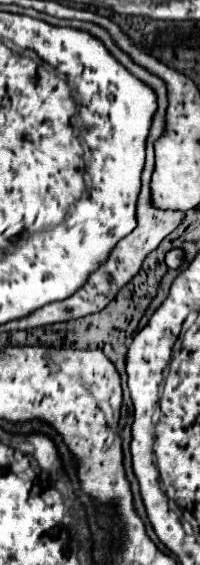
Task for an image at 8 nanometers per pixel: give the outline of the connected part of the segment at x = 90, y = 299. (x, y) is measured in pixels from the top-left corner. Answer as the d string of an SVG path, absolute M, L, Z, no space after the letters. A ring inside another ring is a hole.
M142 176L142 188L140 188L140 198L136 202L136 222L138 226L126 236L122 238L116 248L112 248L108 260L104 264L100 264L90 276L88 282L76 292L72 294L72 298L66 298L64 302L52 302L48 306L42 306L40 310L28 314L28 318L20 318L16 320L16 330L26 330L26 328L36 328L36 326L46 326L46 324L54 324L54 322L66 322L66 320L76 320L76 318L84 318L92 312L100 312L102 308L106 308L114 296L118 294L118 290L122 286L126 286L132 276L138 274L144 258L158 248L158 244L182 222L184 212L176 214L176 212L164 212L164 210L156 210L150 202L150 178Z

